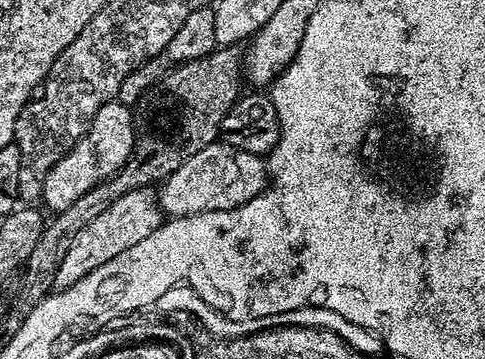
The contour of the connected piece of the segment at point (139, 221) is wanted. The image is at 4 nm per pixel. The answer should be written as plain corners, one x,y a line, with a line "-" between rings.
153,187
137,188
116,198
116,202
112,202
112,206
104,210
104,214
92,218
92,222
88,222
82,227
80,234
72,238
72,246
68,246
64,258
60,258
54,288
61,290
80,282
80,278
84,278
84,274
92,274
96,266
104,266
104,262
116,258
116,254
132,250
132,246
140,242
140,238
148,238
148,234
152,234
152,230
159,228
163,222
164,213
158,207
158,197

